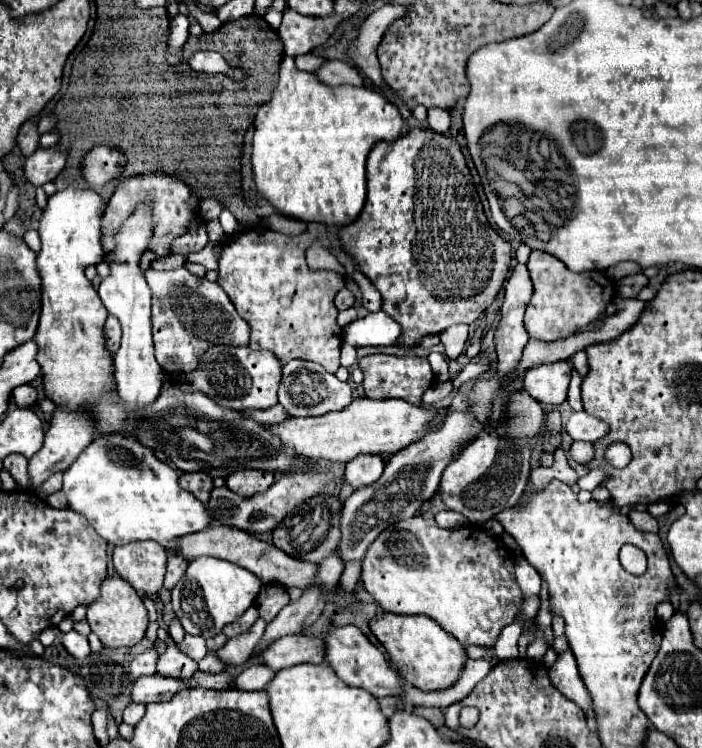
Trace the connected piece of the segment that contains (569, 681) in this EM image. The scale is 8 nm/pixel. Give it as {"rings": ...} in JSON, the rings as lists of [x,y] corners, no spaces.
{"rings":[[[570,650],[560,654],[558,662],[550,668],[550,678],[554,678],[554,684],[558,686],[560,692],[564,692],[564,696],[568,696],[572,702],[576,702],[584,710],[588,728],[598,732],[598,720],[596,720],[596,714],[592,710],[590,694],[588,694],[580,674],[578,674],[576,660],[574,660],[574,654]]]}

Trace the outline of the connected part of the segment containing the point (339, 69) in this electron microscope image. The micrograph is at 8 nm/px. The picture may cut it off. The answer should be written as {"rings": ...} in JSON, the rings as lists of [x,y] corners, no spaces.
{"rings":[[[328,60],[324,66],[320,66],[316,76],[330,86],[342,86],[342,84],[362,86],[364,84],[360,72],[354,66],[340,62],[340,60]]]}

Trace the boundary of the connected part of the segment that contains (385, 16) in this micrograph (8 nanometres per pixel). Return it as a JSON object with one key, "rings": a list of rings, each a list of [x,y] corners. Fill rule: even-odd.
{"rings":[[[386,4],[382,8],[378,8],[376,12],[372,12],[364,24],[360,26],[360,34],[356,38],[356,42],[352,44],[352,48],[348,50],[348,54],[354,58],[354,62],[364,70],[364,74],[384,92],[384,96],[400,110],[402,118],[410,118],[412,110],[404,104],[404,100],[390,88],[384,84],[382,74],[380,74],[380,64],[376,58],[376,46],[380,44],[384,32],[388,30],[390,24],[394,24],[396,20],[404,18],[408,12],[408,6],[404,4]]]}

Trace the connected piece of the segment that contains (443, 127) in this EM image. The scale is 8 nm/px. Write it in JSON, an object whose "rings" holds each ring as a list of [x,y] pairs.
{"rings":[[[430,108],[428,110],[428,126],[434,132],[448,134],[448,128],[450,128],[450,114],[448,114],[448,110],[444,110],[444,108]]]}

